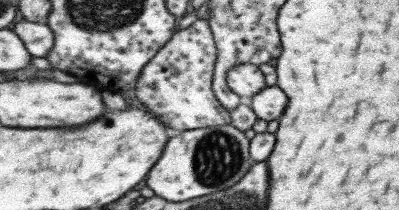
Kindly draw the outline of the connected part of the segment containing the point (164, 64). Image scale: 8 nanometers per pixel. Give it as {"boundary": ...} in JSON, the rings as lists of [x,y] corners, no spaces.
{"boundary":[[[196,19],[187,29],[177,30],[135,79],[135,103],[159,116],[171,129],[189,131],[230,123],[227,109],[217,101],[211,89],[216,47],[206,19]]]}

